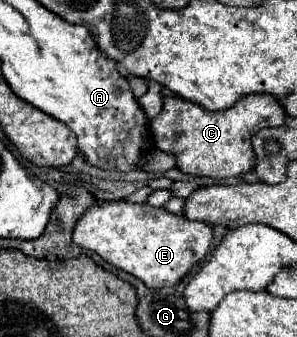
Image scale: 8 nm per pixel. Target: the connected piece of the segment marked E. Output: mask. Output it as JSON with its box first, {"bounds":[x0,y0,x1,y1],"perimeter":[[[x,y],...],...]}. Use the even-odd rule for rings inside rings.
{"bounds":[74,201,214,289],"perimeter":[[[126,201],[96,203],[82,215],[74,227],[74,243],[98,253],[110,265],[138,277],[150,289],[176,285],[210,253],[214,231],[204,221],[188,221],[182,215],[166,213],[164,209],[146,203],[132,205]]]}

